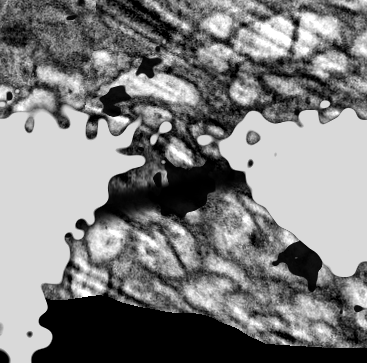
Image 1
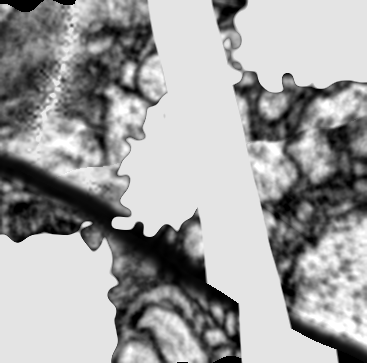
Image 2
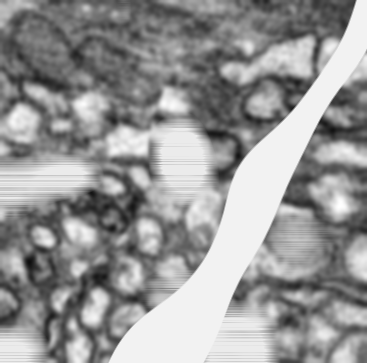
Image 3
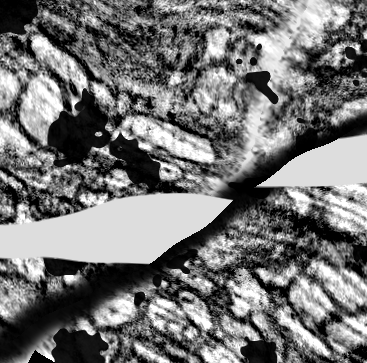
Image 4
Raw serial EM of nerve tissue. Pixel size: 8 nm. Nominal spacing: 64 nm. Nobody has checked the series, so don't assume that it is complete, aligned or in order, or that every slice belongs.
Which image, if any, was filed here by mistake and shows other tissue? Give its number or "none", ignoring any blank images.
2

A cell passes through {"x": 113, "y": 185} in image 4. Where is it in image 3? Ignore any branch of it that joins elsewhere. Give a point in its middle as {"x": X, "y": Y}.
{"x": 108, "y": 185}

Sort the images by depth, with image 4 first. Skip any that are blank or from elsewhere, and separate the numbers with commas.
4, 1, 3

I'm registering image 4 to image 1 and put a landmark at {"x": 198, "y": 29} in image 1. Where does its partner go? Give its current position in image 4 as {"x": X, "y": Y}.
{"x": 197, "y": 55}

